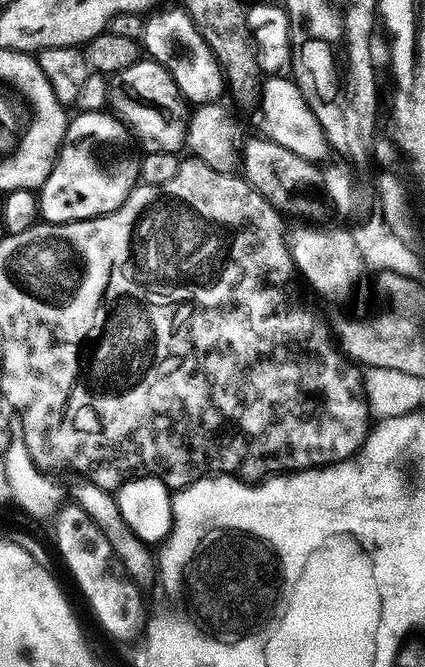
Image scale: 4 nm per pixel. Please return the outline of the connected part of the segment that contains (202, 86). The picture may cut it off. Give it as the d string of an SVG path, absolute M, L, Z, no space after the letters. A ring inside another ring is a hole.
M174 6L170 12L157 11L144 21L142 45L151 59L158 61L174 78L178 90L184 99L193 105L214 104L226 91L226 73L210 50L206 38L202 38L188 13L181 7ZM157 15L157 16L156 16Z

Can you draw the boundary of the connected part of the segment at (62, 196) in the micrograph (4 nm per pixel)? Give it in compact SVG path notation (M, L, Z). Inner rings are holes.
M111 111L80 112L73 115L68 121L56 165L50 170L44 185L38 189L39 215L49 224L69 224L75 220L92 220L96 216L105 216L122 206L124 199L132 193L140 180L140 161L137 153L132 153L132 144L134 145L134 140L128 125Z

